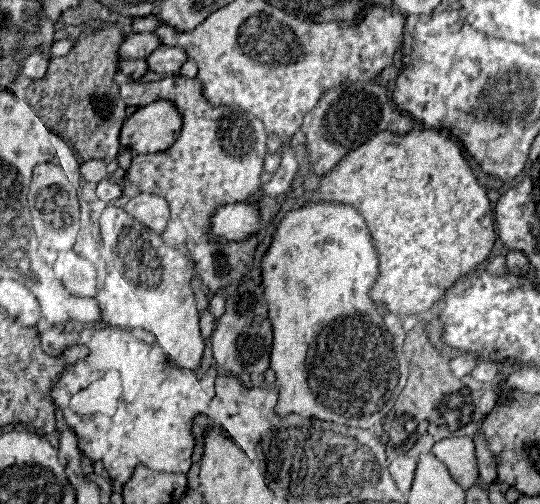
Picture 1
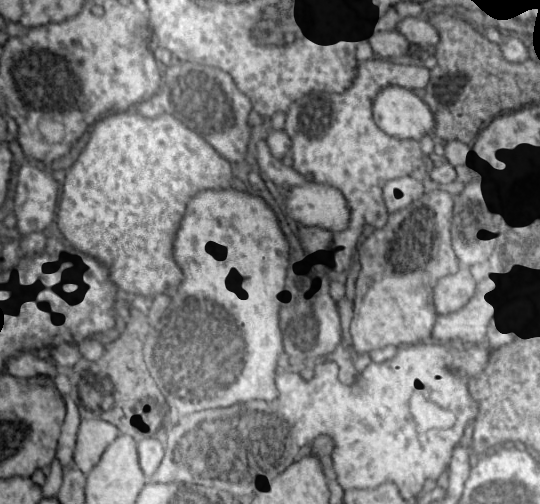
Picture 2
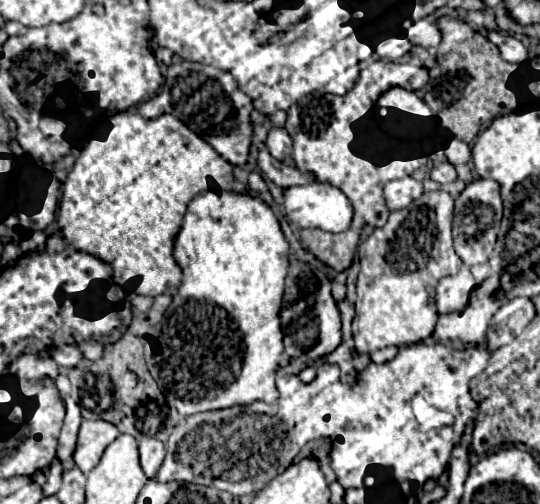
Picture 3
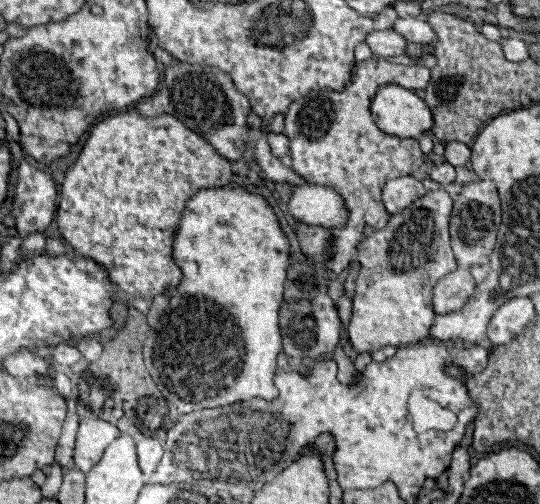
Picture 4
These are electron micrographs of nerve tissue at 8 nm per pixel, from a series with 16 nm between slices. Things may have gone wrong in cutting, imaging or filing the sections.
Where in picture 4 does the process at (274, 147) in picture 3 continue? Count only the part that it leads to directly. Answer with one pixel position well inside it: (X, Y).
(279, 142)

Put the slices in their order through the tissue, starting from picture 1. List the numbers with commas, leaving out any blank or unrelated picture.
1, 4, 2, 3

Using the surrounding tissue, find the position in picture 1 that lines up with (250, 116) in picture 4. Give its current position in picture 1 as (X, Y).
(300, 133)

